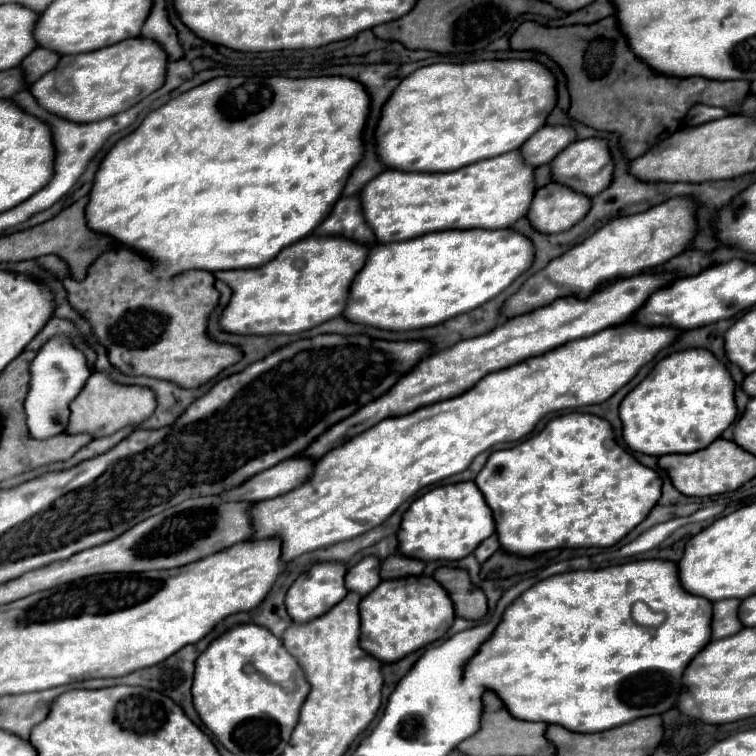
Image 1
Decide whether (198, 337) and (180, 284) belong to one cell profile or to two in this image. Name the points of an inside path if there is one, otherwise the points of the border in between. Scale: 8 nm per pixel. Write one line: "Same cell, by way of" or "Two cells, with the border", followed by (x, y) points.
Same cell, by way of (181, 314)

